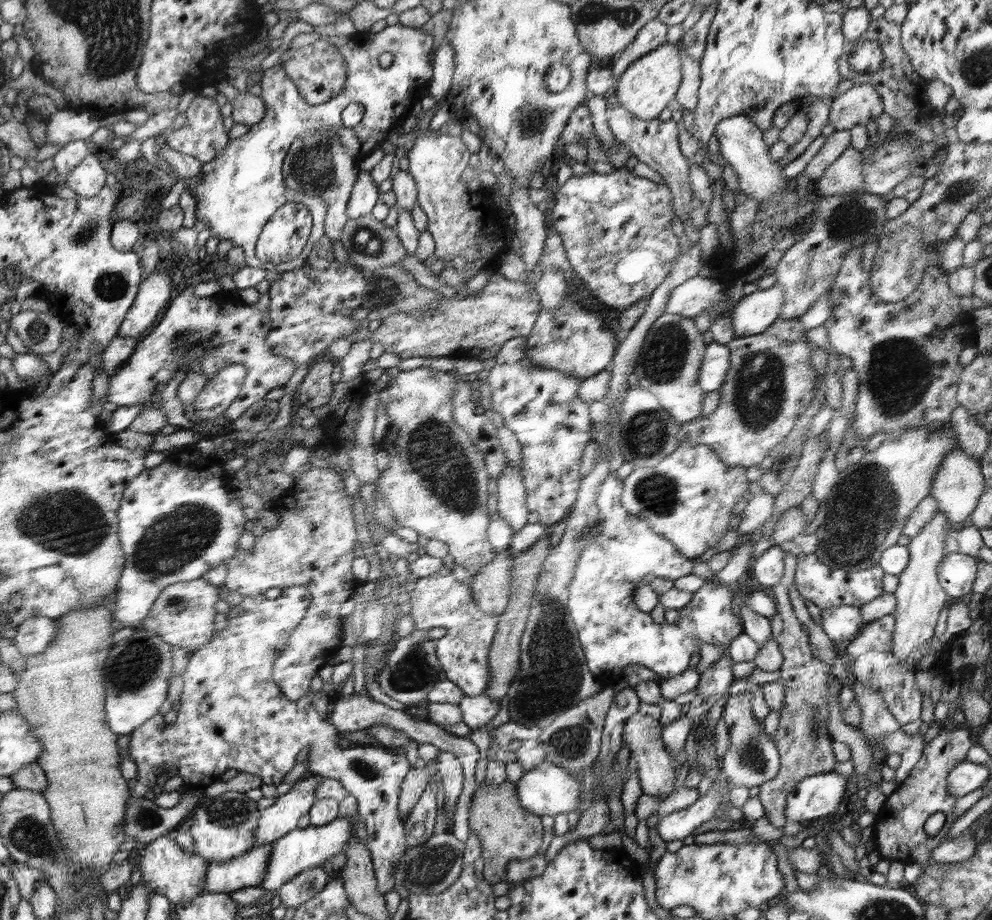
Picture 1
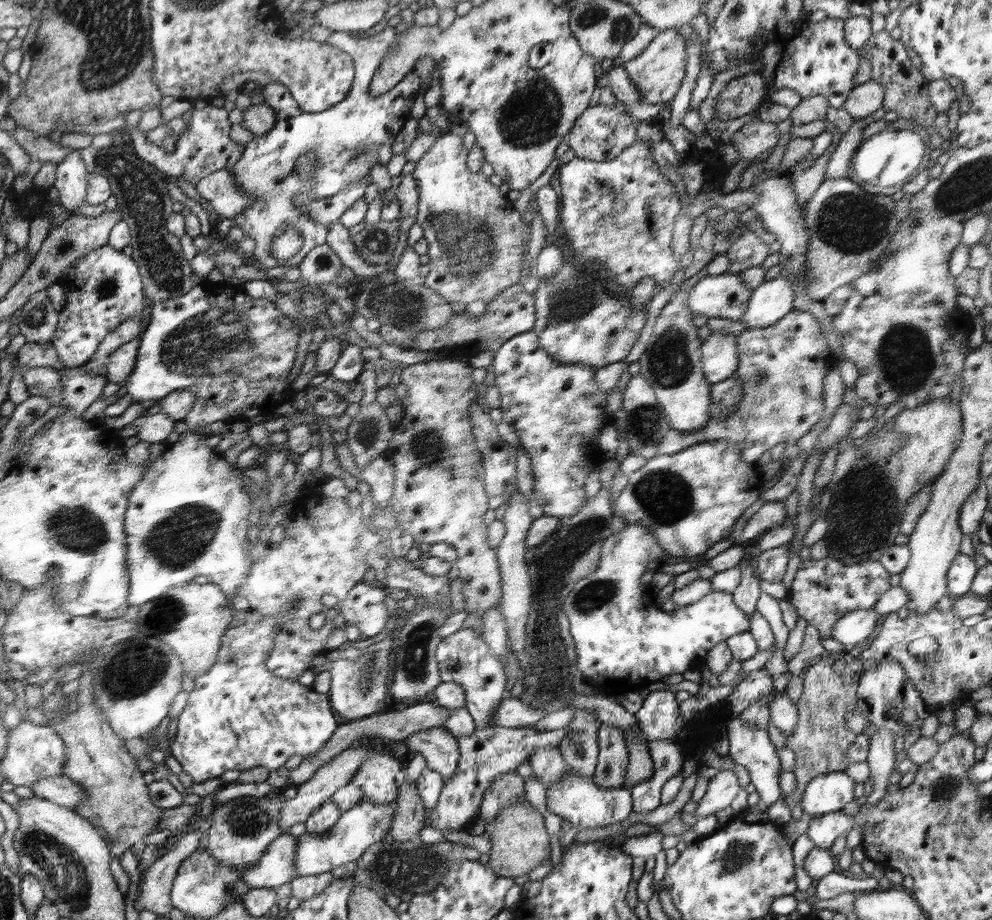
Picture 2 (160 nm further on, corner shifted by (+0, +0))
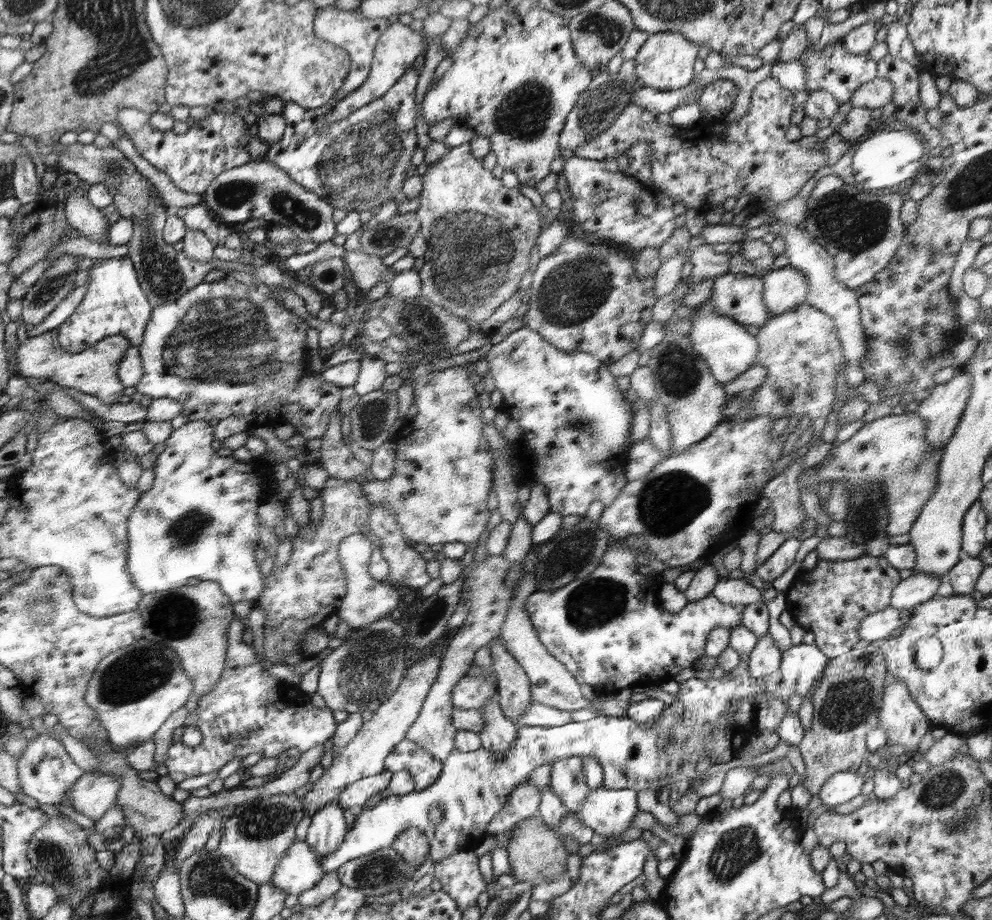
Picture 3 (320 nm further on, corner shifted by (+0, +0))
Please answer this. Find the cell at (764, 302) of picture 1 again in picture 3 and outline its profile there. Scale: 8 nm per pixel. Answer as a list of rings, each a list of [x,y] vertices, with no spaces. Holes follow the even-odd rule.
[[[786,265],[777,270],[771,269],[761,276],[763,299],[767,309],[778,316],[805,302],[809,282],[800,270]]]

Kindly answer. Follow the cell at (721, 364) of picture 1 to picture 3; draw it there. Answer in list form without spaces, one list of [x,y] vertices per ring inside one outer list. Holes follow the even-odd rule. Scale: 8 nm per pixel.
[[[708,300],[698,309],[692,309],[689,320],[691,321],[691,329],[687,337],[696,354],[704,359],[712,376],[720,384],[732,382],[732,379],[738,378],[755,364],[759,349],[756,337],[748,332],[745,325],[736,322],[729,316],[717,313]]]

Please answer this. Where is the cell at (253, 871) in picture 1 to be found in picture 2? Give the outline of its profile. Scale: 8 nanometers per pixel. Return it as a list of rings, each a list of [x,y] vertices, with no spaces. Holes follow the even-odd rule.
[[[282,833],[252,868],[240,871],[251,888],[280,888],[295,880],[295,852],[299,838]]]

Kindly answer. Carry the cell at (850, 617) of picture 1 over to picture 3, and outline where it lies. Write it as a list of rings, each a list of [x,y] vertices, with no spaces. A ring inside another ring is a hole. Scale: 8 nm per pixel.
[[[886,607],[869,614],[866,618],[862,618],[859,624],[858,634],[860,639],[865,641],[876,641],[894,638],[896,630],[902,628],[904,618],[902,618],[902,610]]]

